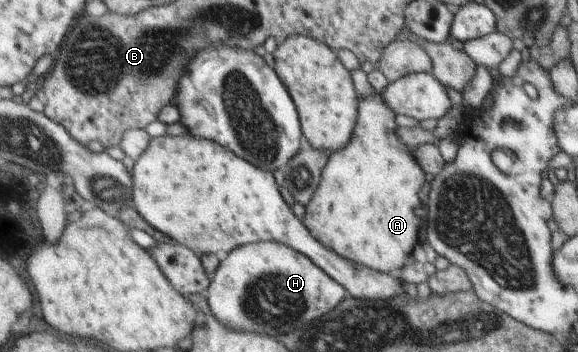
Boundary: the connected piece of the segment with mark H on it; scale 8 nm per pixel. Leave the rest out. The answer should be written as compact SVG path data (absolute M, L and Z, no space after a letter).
M268 240L242 245L221 257L204 295L214 318L226 328L280 336L334 310L348 292L302 252Z

